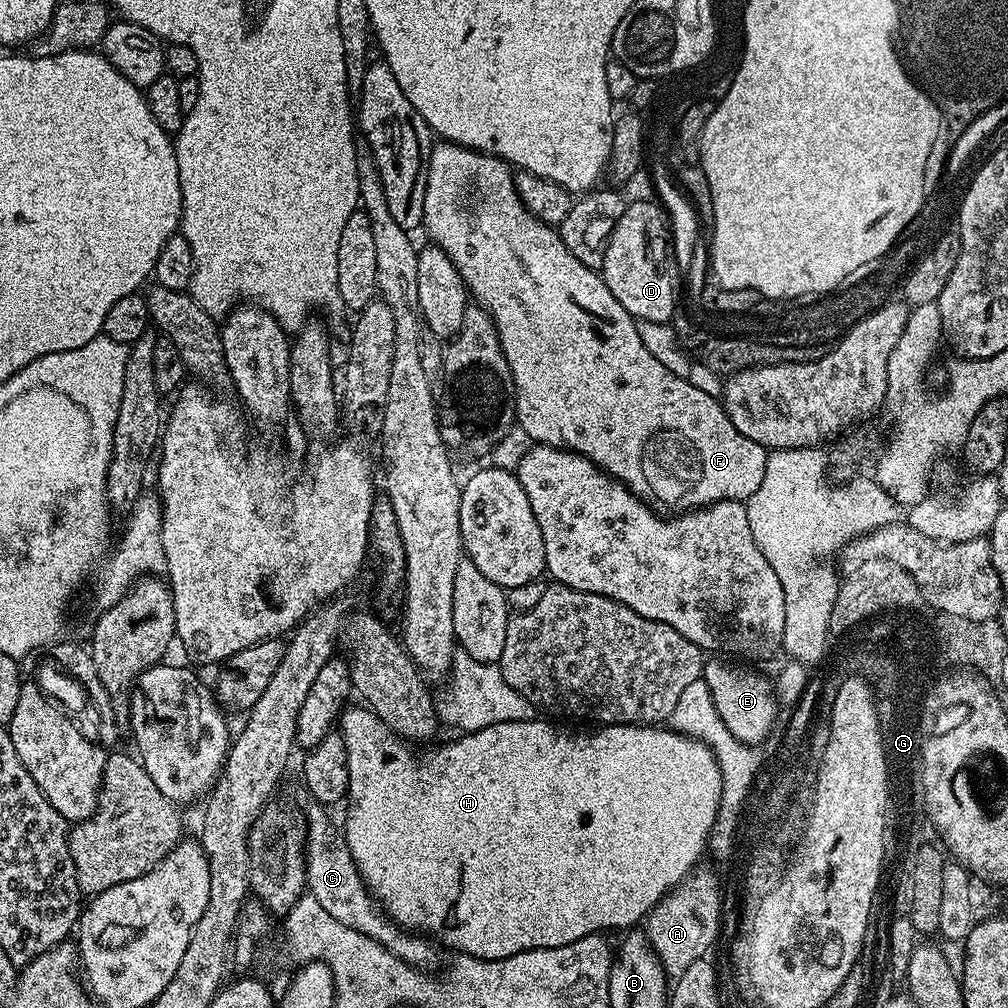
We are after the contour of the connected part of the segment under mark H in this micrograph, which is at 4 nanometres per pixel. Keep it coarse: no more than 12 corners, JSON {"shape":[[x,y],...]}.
{"shape":[[345,707],[394,923],[501,960],[631,929],[724,776],[668,726],[415,756]]}

